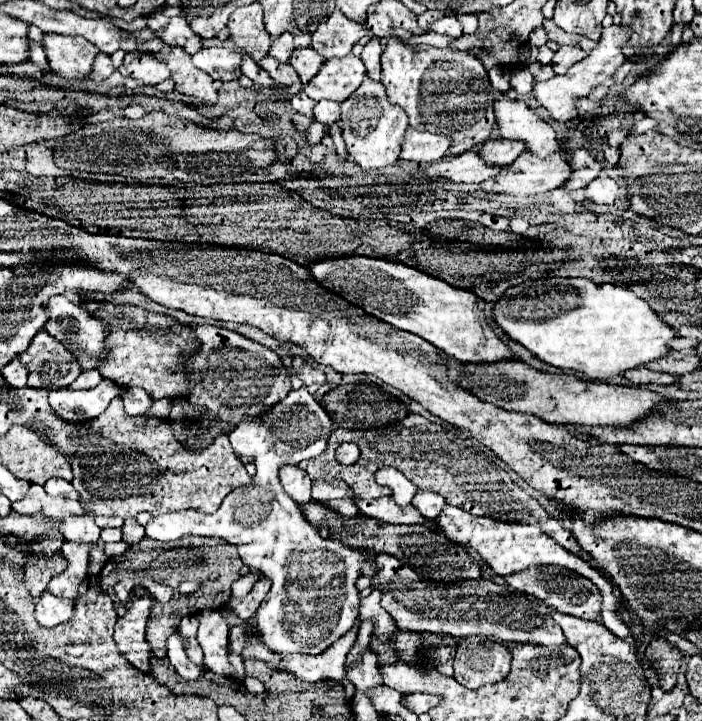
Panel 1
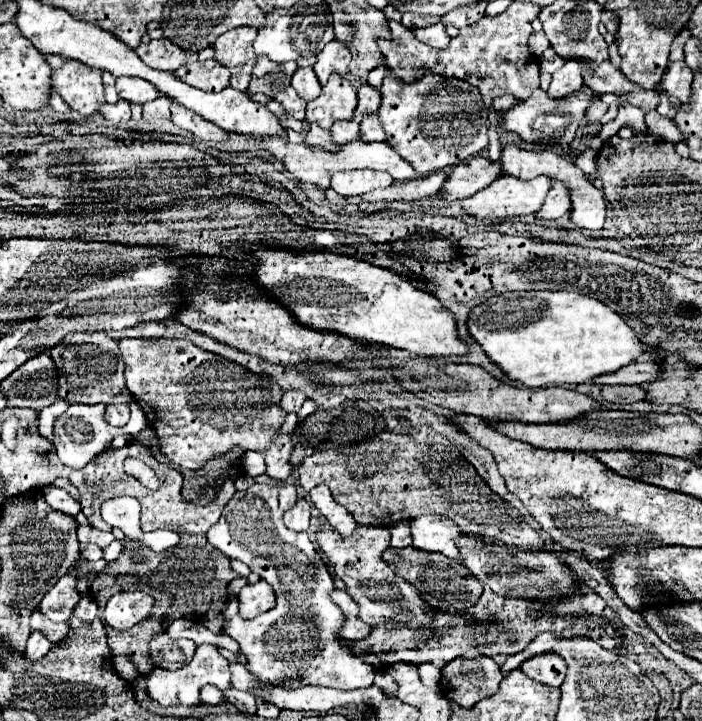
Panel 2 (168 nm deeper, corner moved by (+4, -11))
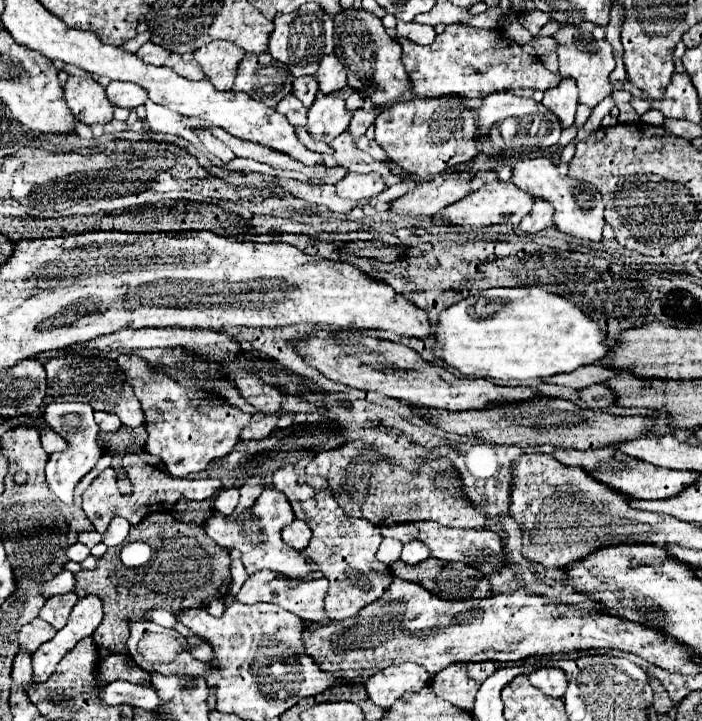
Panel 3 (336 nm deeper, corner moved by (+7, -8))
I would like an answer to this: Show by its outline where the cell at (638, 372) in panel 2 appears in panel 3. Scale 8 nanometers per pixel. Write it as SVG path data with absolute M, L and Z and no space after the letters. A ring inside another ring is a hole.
M591 364L591 366L583 366L583 368L577 368L577 370L573 370L573 372L567 372L567 374L557 374L555 378L545 378L543 382L581 390L581 388L591 386L591 384L603 384L607 378L611 378L611 376L615 376L615 374L617 374L617 372L611 372L609 368Z

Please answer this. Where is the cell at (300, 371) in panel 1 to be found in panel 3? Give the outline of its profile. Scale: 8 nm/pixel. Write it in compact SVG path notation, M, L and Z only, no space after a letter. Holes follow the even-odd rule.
M253 414L253 420L249 420L249 424L243 428L243 434L239 434L239 440L261 440L261 438L269 436L273 432L277 420L279 418Z

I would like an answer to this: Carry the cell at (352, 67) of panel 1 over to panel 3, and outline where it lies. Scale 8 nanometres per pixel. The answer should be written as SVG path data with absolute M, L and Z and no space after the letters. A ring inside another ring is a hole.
M319 92L317 100L313 102L313 106L307 112L305 128L311 134L311 138L323 140L329 144L333 138L347 132L349 122L351 122L351 114L345 108L345 100L339 98L337 94L323 96Z

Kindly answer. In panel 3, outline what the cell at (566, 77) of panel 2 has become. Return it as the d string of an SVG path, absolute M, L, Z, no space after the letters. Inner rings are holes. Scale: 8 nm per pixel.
M563 80L557 88L547 90L543 98L543 106L547 106L561 122L563 128L575 124L575 110L577 110L577 88L571 80Z

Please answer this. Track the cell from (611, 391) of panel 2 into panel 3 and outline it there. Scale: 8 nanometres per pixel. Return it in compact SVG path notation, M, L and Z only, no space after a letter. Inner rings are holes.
M595 384L579 390L579 400L587 408L605 408L615 402L615 396L611 396L611 390L605 384Z

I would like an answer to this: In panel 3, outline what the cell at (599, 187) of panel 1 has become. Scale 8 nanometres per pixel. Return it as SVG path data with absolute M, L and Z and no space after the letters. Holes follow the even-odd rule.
M523 158L519 162L515 162L513 166L513 178L511 182L521 188L523 192L535 196L535 198L543 198L547 200L553 210L553 222L555 226L565 232L571 238L579 238L579 240L587 240L587 242L601 242L603 236L603 200L601 194L597 190L581 190L581 182L573 180L573 178L565 178L559 176L555 164L549 158Z

